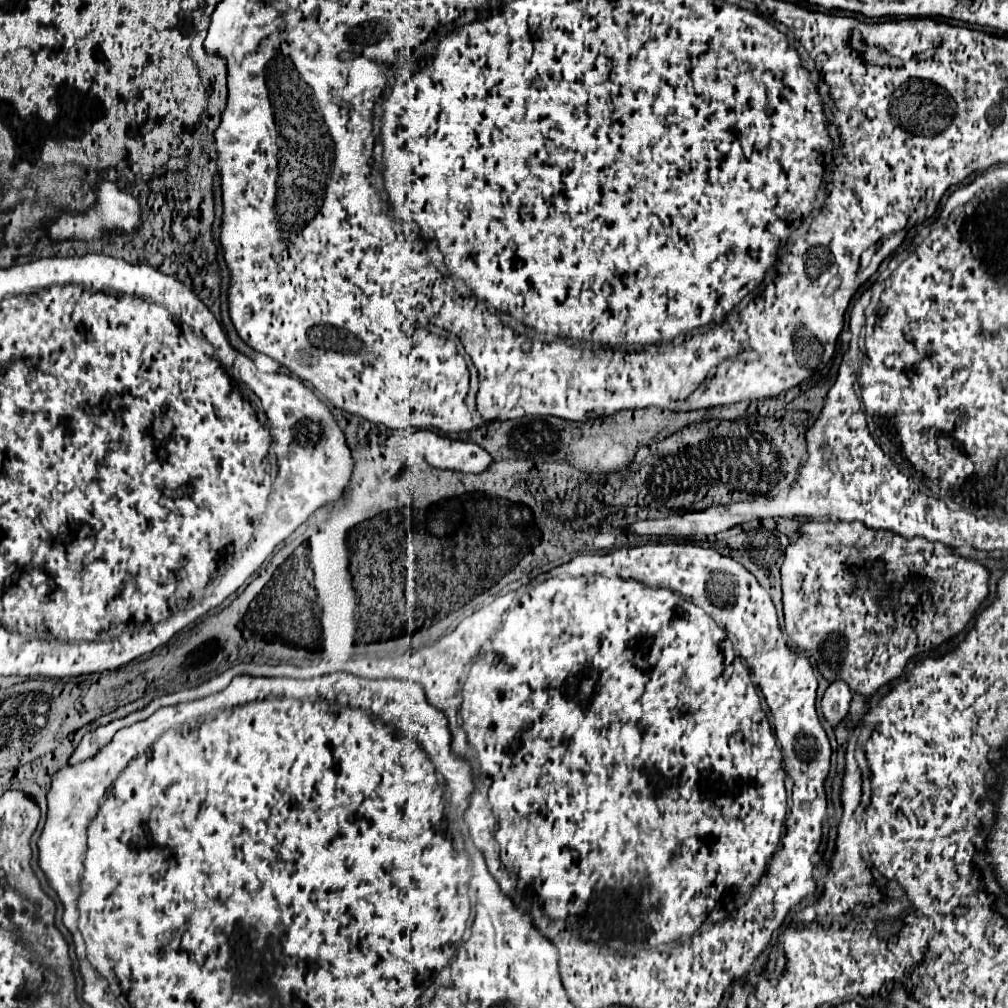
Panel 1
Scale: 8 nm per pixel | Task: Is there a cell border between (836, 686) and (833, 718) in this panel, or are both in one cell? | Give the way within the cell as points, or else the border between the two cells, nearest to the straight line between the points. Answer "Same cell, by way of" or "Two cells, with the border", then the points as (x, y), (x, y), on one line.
Same cell, by way of (828, 713)

